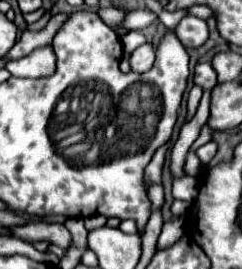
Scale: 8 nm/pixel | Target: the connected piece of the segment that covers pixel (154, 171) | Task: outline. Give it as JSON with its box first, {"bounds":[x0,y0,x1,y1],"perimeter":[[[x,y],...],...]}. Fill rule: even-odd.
{"bounds":[145,142,171,186],"perimeter":[[[165,142],[165,144],[157,150],[157,154],[153,154],[149,166],[145,168],[145,184],[147,184],[147,186],[149,186],[151,182],[161,182],[163,162],[165,162],[165,152],[169,150],[169,146],[171,146],[171,142]]]}

